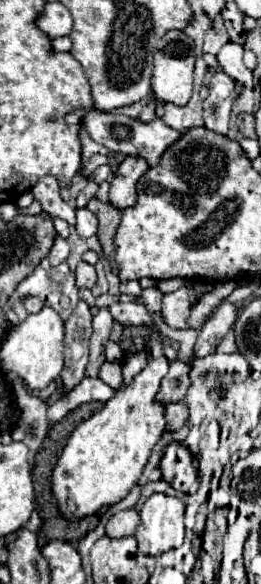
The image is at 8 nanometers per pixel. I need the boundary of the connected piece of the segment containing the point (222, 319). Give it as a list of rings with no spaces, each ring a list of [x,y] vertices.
[[[222,303],[214,311],[214,315],[204,323],[204,327],[198,331],[198,341],[194,345],[194,357],[206,357],[214,353],[222,337],[234,325],[236,315],[238,315],[238,309],[232,303]]]

